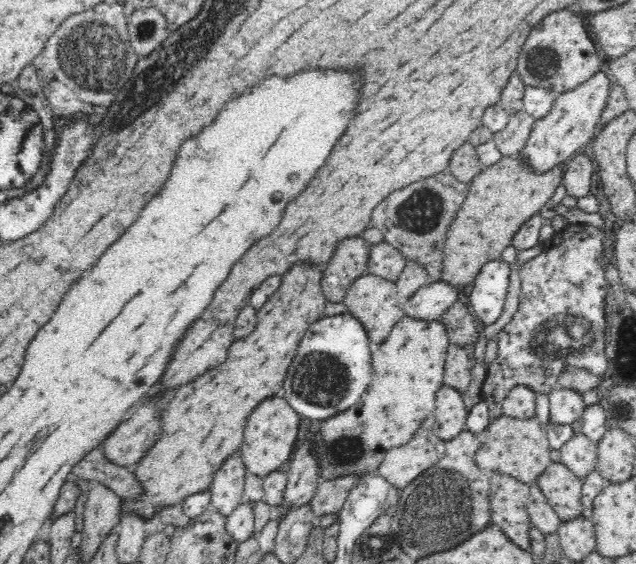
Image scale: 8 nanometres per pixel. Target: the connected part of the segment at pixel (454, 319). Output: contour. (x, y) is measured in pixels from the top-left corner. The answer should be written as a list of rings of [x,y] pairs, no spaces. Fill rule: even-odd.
[[[461,301],[455,302],[446,309],[439,320],[446,327],[450,342],[460,347],[476,342],[482,332],[482,325],[478,325],[478,319],[472,310]]]

